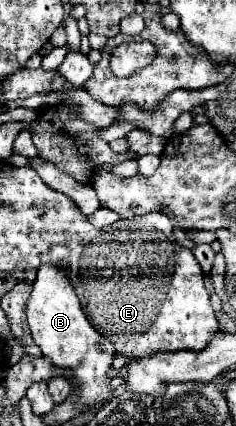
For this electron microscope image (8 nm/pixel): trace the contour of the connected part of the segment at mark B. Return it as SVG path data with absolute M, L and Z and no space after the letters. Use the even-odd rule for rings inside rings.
M40 266L32 286L34 288L30 294L26 314L34 342L40 346L42 354L50 358L50 362L54 362L54 366L70 370L70 376L78 382L80 390L80 396L76 400L78 408L86 410L94 408L100 402L106 402L112 396L108 372L112 370L114 358L118 356L116 348L88 322L64 270L54 266Z

